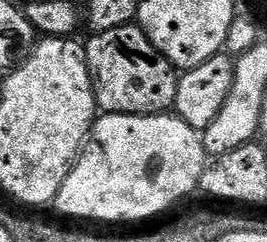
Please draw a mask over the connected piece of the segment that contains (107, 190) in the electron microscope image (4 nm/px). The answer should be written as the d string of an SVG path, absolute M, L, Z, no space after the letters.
M175 113L163 115L111 115L102 114L94 122L93 130L89 132L88 140L81 152L77 156L76 163L73 164L71 173L67 181L63 181L63 189L59 189L55 200L55 208L61 215L70 215L73 219L98 219L101 223L133 223L136 219L149 219L152 215L161 215L172 203L177 203L180 199L185 199L194 190L201 186L201 178L207 166L207 156L205 154L205 140L202 132L196 131L187 121L183 121Z

